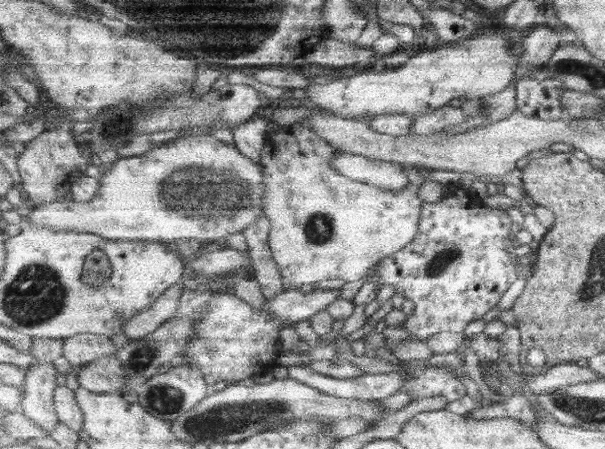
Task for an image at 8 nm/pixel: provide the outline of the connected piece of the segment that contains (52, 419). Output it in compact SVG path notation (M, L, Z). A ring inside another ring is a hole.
M50 359L38 361L27 375L27 401L25 413L35 419L45 431L55 431L61 423L55 405L55 391L57 391L57 369Z

